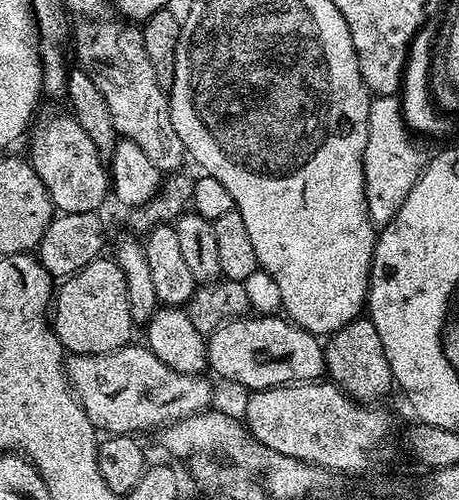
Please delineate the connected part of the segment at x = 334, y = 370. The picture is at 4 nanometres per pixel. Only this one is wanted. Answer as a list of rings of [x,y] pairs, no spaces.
[[[358,317],[343,325],[343,329],[328,336],[324,348],[328,378],[358,403],[376,404],[389,390],[394,390],[391,365],[387,361],[383,341],[379,341],[379,333],[367,317]]]

